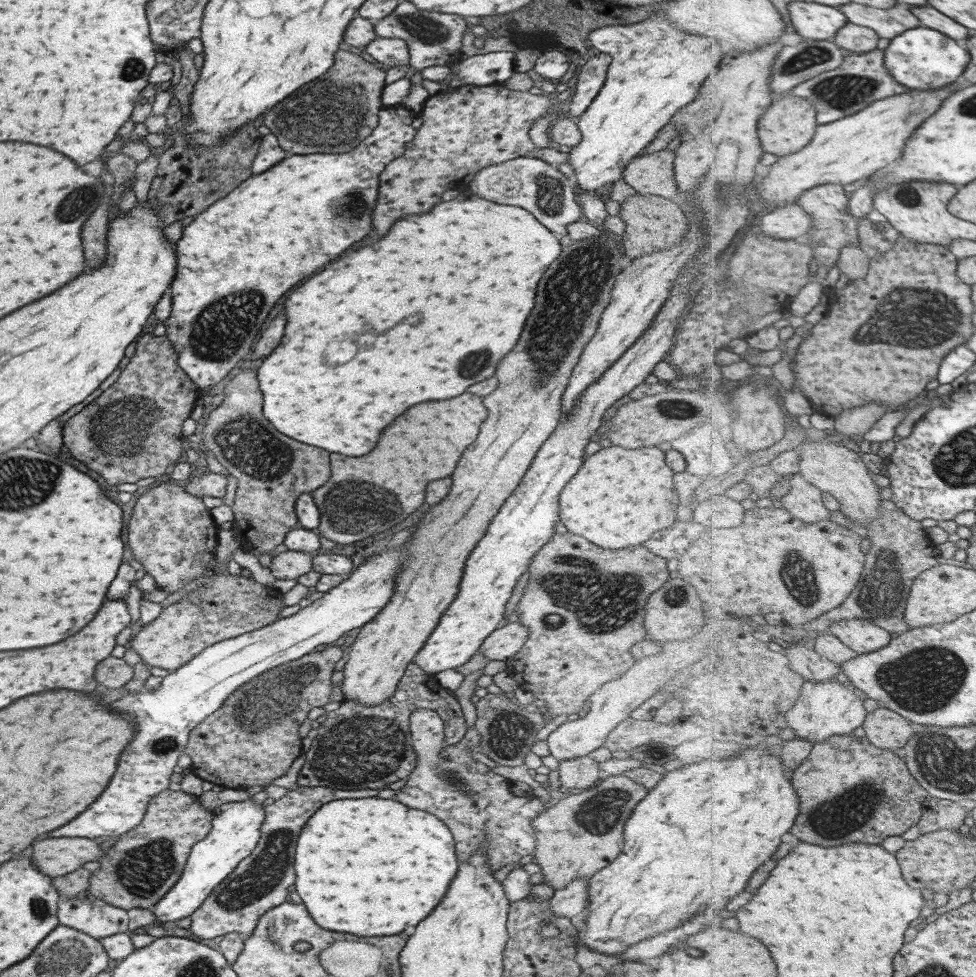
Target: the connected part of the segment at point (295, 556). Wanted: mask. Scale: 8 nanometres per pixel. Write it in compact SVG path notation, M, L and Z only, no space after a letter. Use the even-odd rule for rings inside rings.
M286 550L273 555L269 568L277 580L297 579L312 570L312 557L309 553Z

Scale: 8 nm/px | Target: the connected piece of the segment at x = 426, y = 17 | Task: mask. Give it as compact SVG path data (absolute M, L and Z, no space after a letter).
M401 2L387 16L374 22L373 28L377 37L403 40L409 56L408 66L411 71L419 72L427 66L448 65L457 60L461 48L461 36L467 25L459 16L423 12L409 2Z

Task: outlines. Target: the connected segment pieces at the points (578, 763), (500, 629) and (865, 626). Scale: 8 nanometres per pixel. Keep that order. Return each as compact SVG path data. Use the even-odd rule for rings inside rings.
M588 755L558 761L558 779L570 792L588 789L602 777L598 762Z
M517 621L498 626L479 645L478 652L487 660L510 661L514 654L527 640L528 630L526 626Z
M864 618L834 622L829 631L838 636L859 655L880 651L893 639L894 634Z

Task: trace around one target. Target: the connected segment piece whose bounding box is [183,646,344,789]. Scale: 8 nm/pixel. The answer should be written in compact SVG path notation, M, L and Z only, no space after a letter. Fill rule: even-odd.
M340 646L313 650L238 686L215 712L189 732L183 753L191 759L190 772L222 788L243 789L268 786L274 778L285 774L301 752L298 726L307 720L311 708L330 702L330 677L341 658L344 657Z

